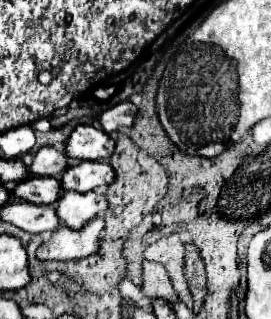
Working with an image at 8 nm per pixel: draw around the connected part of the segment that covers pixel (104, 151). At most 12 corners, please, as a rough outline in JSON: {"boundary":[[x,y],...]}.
{"boundary":[[76,126],[66,144],[78,160],[106,160],[116,142],[94,126]]}

